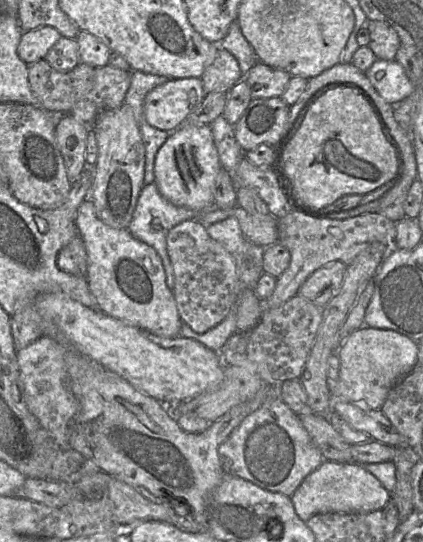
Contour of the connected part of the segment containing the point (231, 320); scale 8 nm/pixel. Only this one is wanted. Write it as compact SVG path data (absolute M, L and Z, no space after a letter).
M236 304L228 313L227 317L218 325L205 333L194 332L189 326L182 322L179 336L193 339L203 344L206 348L219 352L227 339L236 333L237 311Z

